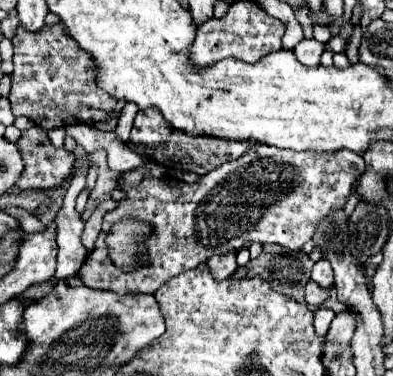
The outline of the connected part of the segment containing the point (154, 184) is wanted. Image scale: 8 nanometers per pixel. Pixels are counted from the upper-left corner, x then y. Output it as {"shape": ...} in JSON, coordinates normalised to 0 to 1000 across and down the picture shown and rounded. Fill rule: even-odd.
{"shape":[[[649,383],[613,420],[527,457],[496,489],[455,484],[435,468],[374,468],[374,484],[344,495],[344,505],[303,495],[318,511],[318,532],[267,569],[262,617],[242,644],[242,665],[221,681],[196,734],[221,766],[277,771],[303,787],[394,782],[394,771],[440,734],[527,697],[547,676],[603,676],[644,644],[766,665],[766,654],[791,638],[802,596],[847,559],[878,548],[893,489],[924,452],[924,415],[893,399],[802,410]],[[323,574],[389,596],[389,622],[379,633],[384,702],[349,713],[344,723],[303,718],[272,686],[267,654],[267,622],[282,612],[288,580]]]}

